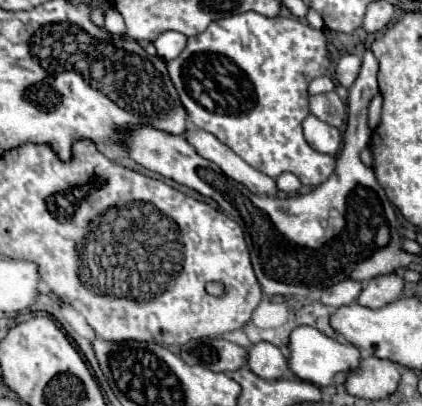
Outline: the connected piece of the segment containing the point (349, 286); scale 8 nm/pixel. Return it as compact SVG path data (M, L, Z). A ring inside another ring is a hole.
M347 278L347 280L343 280L343 282L339 282L339 284L329 286L327 290L323 290L319 300L323 304L327 304L327 306L339 308L339 306L347 306L347 304L355 302L357 296L361 294L361 290L363 290L363 282Z

